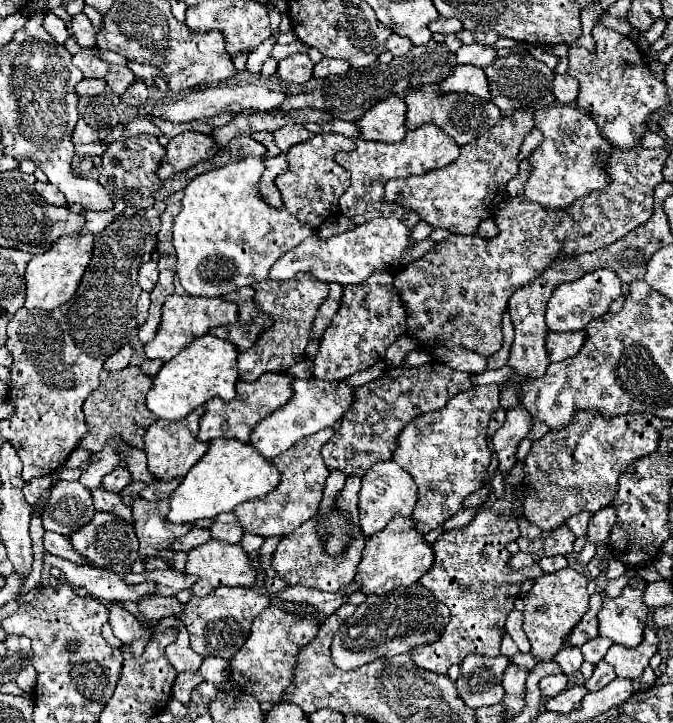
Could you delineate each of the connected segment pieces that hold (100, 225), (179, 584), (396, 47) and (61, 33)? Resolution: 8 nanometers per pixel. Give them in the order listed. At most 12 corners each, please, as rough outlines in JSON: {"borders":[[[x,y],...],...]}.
{"borders":[[[89,212],[81,234],[99,234],[107,222],[113,222],[119,214],[109,212]],[[175,570],[125,574],[125,582],[153,582],[157,594],[175,596],[191,588],[197,576]],[[391,34],[387,38],[387,50],[393,56],[409,52],[411,40]],[[47,14],[43,20],[45,30],[57,44],[65,44],[71,34],[69,24]]]}

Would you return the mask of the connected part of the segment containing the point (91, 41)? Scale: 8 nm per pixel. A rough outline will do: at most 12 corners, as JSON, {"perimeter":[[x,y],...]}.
{"perimeter":[[85,14],[73,18],[81,48],[95,48],[95,28]]}

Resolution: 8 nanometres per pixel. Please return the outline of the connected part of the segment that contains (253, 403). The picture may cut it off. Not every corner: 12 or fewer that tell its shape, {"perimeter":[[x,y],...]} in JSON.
{"perimeter":[[289,374],[239,382],[233,402],[205,404],[199,440],[249,442],[255,424],[285,406]]}

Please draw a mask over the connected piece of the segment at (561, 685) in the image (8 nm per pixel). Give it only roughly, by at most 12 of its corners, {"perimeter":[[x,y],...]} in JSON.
{"perimeter":[[547,676],[539,682],[541,694],[553,698],[567,688],[567,676]]}

